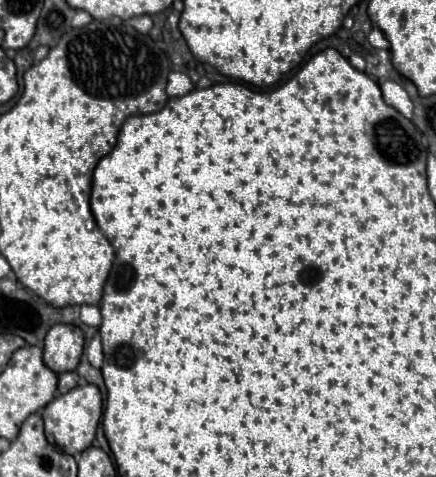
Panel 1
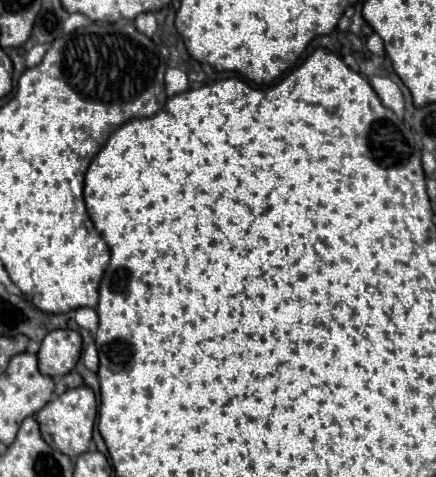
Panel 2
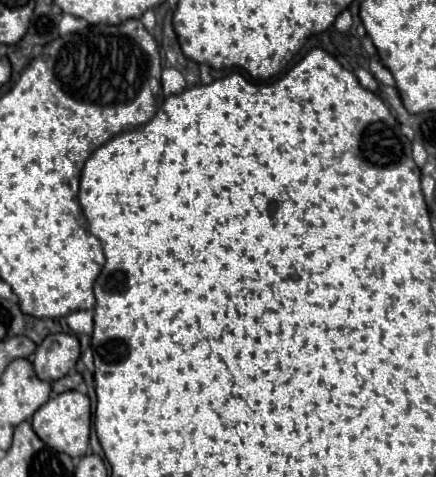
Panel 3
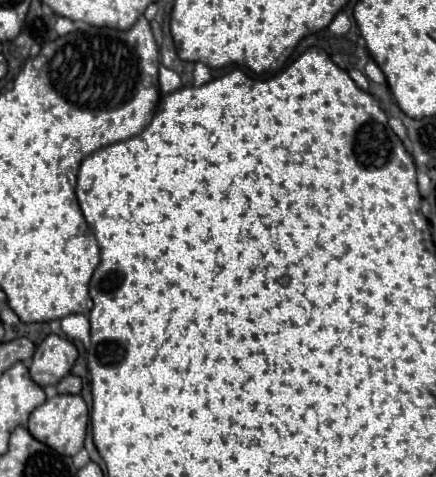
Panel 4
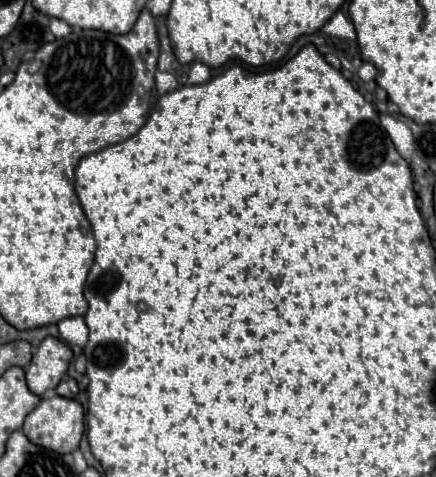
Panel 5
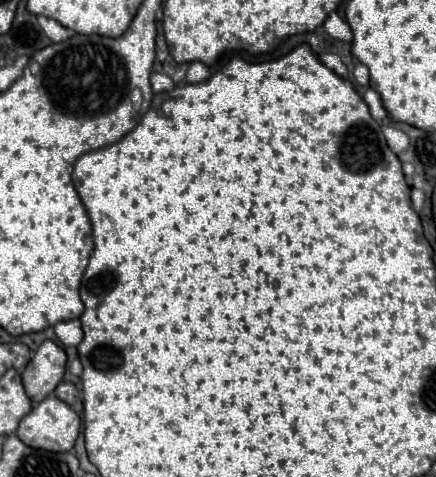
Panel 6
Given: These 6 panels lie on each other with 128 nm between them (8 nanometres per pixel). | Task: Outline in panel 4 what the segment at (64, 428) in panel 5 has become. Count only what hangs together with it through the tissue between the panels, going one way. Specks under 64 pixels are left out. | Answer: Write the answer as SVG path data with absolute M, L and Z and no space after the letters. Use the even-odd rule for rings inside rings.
M56 394L52 400L46 400L42 406L38 406L28 420L30 434L64 456L76 456L84 448L86 426L88 426L88 406L80 394Z

